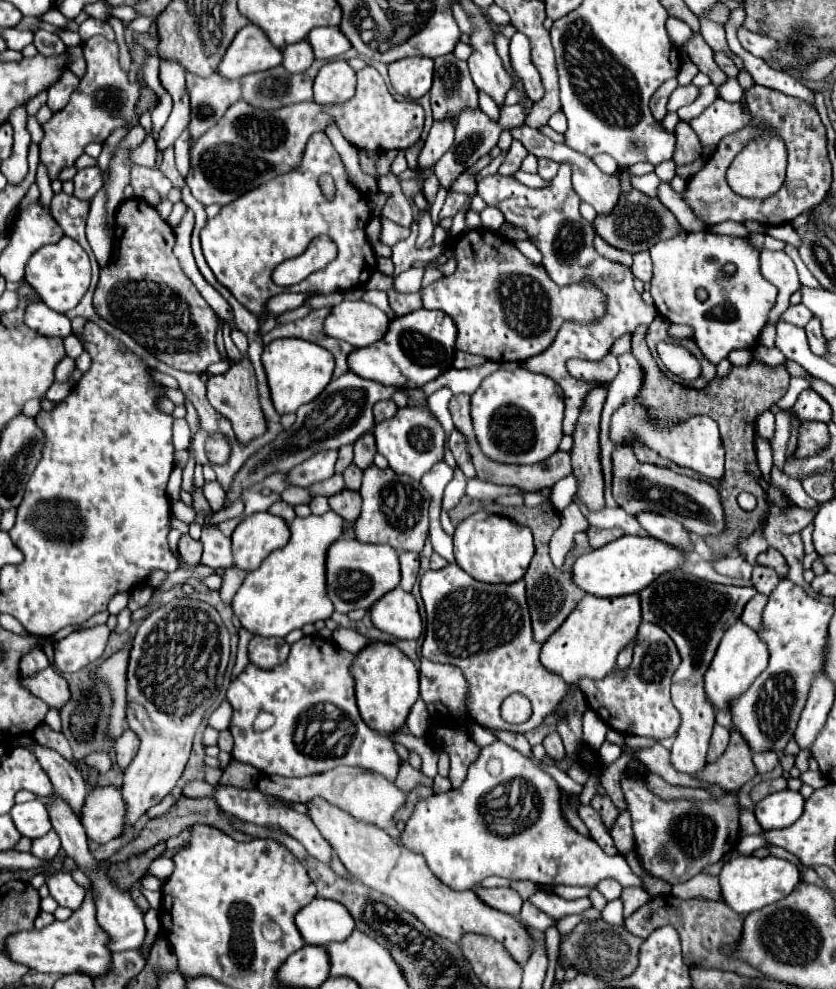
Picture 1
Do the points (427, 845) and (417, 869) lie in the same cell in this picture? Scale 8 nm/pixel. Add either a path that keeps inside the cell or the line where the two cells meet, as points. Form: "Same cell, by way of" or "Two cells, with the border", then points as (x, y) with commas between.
Two cells, with the border (398, 836), (399, 840), (406, 847), (415, 852), (420, 852), (426, 858), (432, 873), (437, 878), (440, 878), (442, 883), (456, 891), (473, 890)

